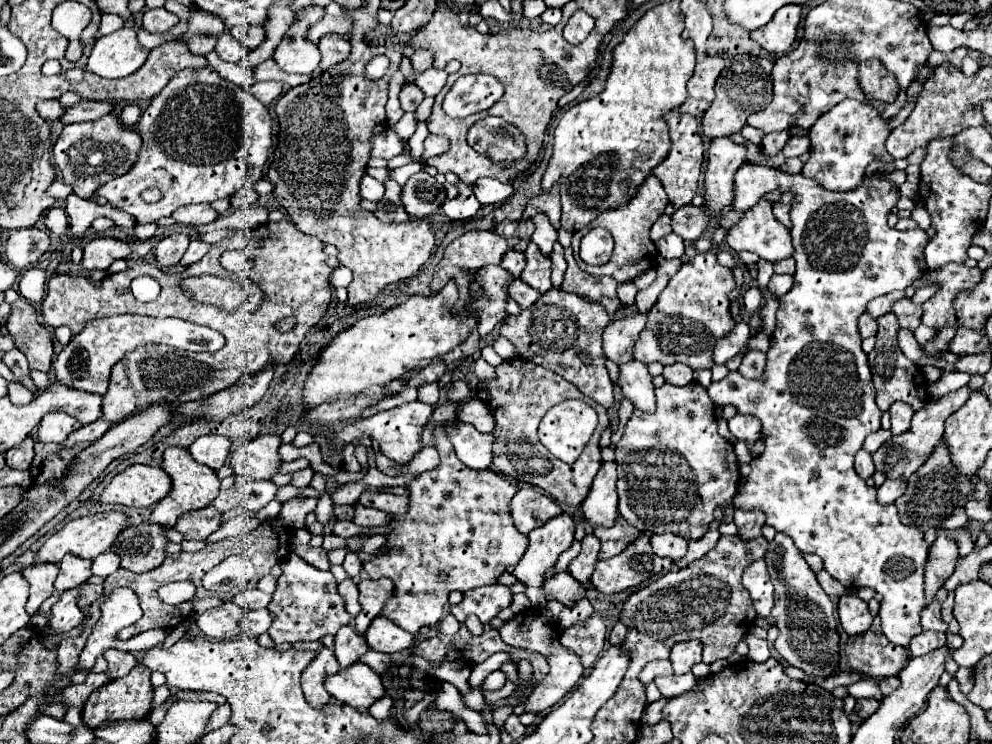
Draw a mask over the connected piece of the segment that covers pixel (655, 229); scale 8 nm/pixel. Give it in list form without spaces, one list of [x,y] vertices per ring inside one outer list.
[[[662,214],[662,216],[652,224],[652,228],[650,228],[650,238],[652,238],[654,242],[658,242],[662,236],[666,236],[666,232],[672,232],[671,219],[670,216]]]

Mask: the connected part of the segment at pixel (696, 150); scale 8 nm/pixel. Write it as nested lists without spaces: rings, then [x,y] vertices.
[[[678,108],[670,110],[664,120],[668,122],[670,128],[670,152],[666,156],[666,160],[662,164],[658,164],[652,174],[662,182],[670,202],[674,204],[674,208],[680,208],[684,204],[692,202],[692,196],[698,190],[698,182],[700,182],[700,172],[702,172],[702,162],[704,162],[704,144],[702,144],[702,134],[700,134],[700,124],[694,116],[690,114],[682,114]]]

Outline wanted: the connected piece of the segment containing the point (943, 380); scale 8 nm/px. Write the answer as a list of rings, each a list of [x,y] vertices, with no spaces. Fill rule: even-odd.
[[[942,370],[942,376],[940,376],[940,382],[932,384],[930,386],[930,392],[932,392],[932,398],[940,398],[952,390],[958,390],[960,386],[966,386],[970,380],[968,374],[962,374],[962,372],[948,372],[948,370]]]

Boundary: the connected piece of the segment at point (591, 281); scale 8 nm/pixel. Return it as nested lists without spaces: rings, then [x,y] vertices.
[[[571,247],[565,248],[564,254],[568,268],[566,268],[562,290],[586,296],[592,302],[600,302],[608,310],[608,314],[612,316],[620,306],[620,300],[616,296],[618,282],[610,280],[608,276],[590,276],[590,274],[582,272],[576,264]]]

